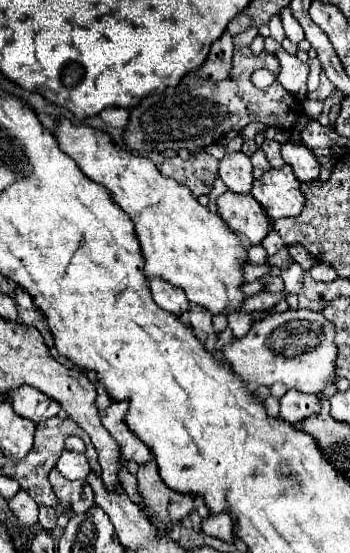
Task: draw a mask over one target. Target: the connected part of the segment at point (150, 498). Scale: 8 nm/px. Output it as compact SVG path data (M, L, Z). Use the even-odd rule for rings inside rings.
M154 460L148 466L142 466L136 474L138 492L142 494L144 508L148 512L150 522L158 528L158 534L168 532L168 524L180 524L194 508L194 498L170 490L160 474Z

